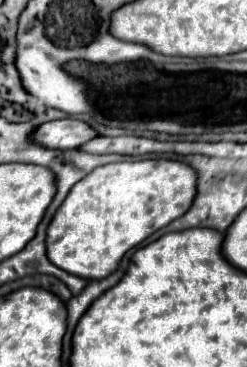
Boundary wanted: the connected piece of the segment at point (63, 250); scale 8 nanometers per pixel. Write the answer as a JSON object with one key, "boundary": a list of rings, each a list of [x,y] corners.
{"boundary":[[[178,160],[116,162],[90,172],[74,184],[46,230],[46,250],[52,264],[84,280],[110,276],[122,256],[190,208],[194,200],[194,170]]]}

